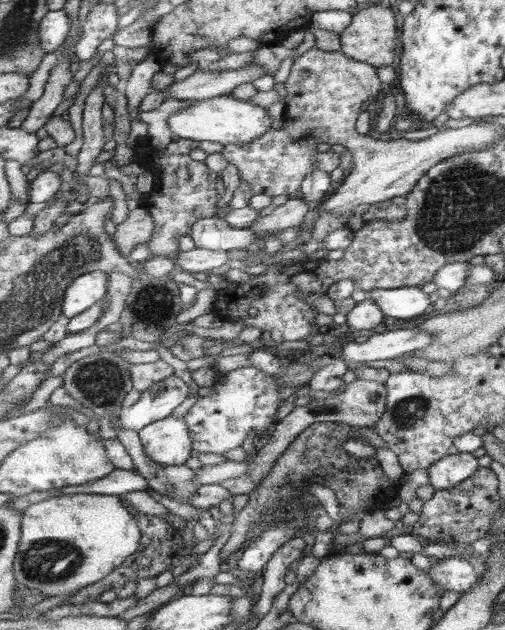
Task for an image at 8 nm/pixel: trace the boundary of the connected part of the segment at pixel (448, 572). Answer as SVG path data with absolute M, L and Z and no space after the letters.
M463 557L442 559L438 565L428 570L429 576L444 590L466 593L480 582L481 574L475 570L475 565Z

